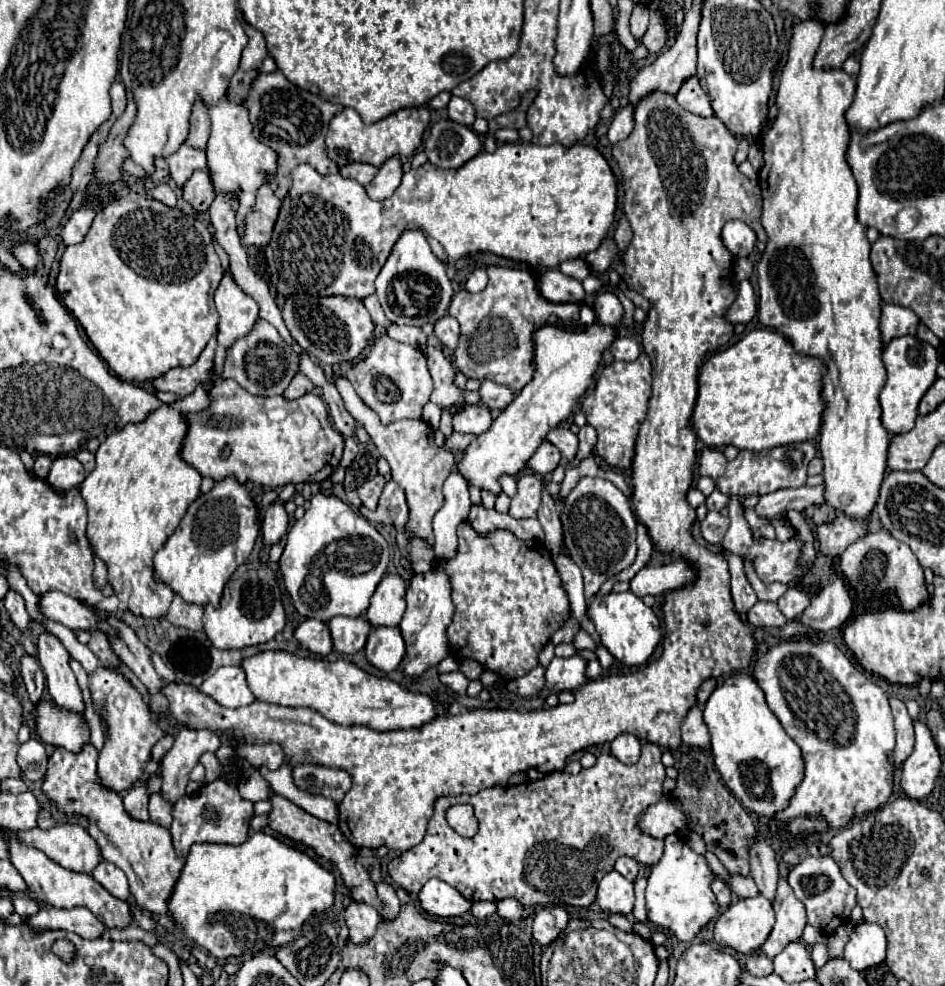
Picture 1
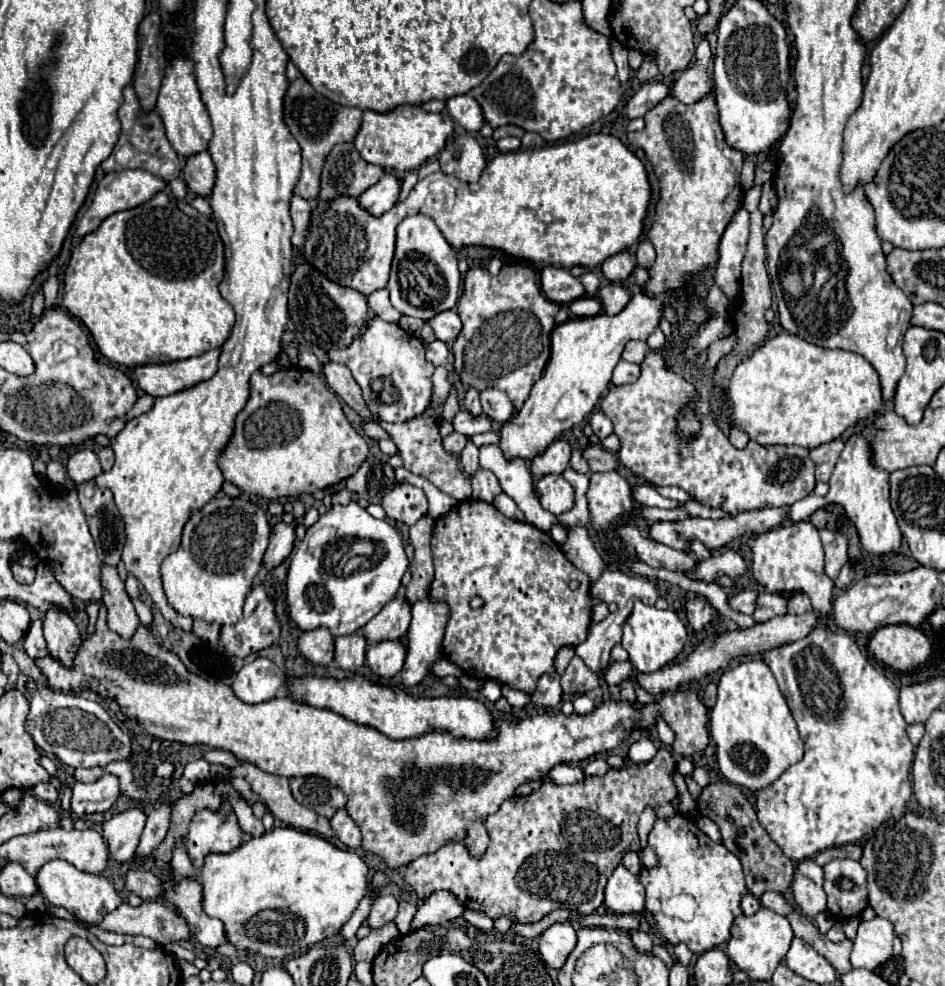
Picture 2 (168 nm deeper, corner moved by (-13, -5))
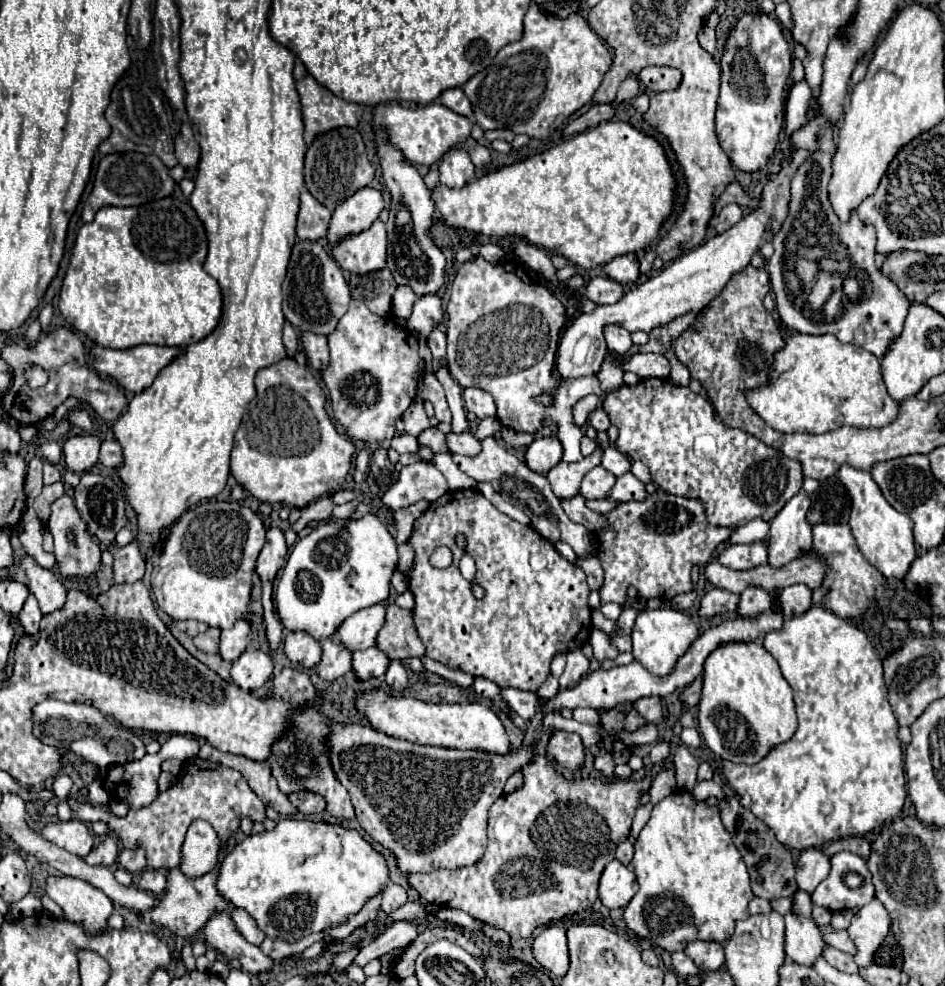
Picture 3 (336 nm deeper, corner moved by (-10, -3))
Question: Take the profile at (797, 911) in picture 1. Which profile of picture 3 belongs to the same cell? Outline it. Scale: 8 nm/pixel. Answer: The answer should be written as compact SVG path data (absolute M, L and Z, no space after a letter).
M819 848L803 850L797 858L797 884L805 892L813 892L821 880L827 878L831 870L829 856Z

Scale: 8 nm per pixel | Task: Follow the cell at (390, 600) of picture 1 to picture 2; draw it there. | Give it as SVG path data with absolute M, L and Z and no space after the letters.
M404 596L392 598L364 628L364 636L368 642L382 640L398 640L408 632L408 624L412 622L412 604L404 600Z

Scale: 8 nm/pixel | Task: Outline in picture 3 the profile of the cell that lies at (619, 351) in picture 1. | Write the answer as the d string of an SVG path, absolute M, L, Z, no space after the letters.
M605 326L605 342L607 348L617 354L625 354L633 346L631 334L623 326Z

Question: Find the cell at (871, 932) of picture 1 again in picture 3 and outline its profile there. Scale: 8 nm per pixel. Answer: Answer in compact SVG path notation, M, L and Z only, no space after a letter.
M877 898L865 904L851 918L851 926L847 928L847 932L853 938L853 942L857 944L855 962L859 964L859 968L865 968L873 962L873 954L879 948L879 944L883 942L883 938L887 936L889 926L891 926L891 918L885 906Z

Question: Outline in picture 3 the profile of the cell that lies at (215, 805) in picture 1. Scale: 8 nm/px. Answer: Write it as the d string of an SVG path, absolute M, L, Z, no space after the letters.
M193 822L187 830L181 848L179 870L189 878L197 878L211 872L219 858L219 844L221 842L209 822Z

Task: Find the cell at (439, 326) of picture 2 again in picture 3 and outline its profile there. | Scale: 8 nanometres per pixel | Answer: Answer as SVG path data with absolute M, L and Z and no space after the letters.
M427 294L425 298L417 298L411 310L411 316L407 320L407 330L419 338L429 336L435 324L441 324L443 320L443 310L441 310L441 298Z

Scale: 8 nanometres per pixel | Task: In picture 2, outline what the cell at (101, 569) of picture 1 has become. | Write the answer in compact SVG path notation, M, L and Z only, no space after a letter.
M94 480L78 486L78 498L86 512L98 556L108 566L118 566L124 546L124 522L114 506L112 492L98 488Z

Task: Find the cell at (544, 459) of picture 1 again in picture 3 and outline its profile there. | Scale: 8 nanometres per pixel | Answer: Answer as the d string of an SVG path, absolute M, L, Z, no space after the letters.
M555 436L535 438L525 452L525 464L539 474L547 474L563 456L561 442Z

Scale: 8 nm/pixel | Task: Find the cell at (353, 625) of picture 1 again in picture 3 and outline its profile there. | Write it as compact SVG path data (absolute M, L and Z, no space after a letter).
M325 638L321 646L323 646L323 656L321 662L315 666L319 678L333 682L351 672L351 652L343 644L335 642L333 638Z

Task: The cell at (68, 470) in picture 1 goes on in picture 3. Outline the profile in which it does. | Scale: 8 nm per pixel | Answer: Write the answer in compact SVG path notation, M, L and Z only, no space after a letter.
M95 434L67 438L67 442L63 446L63 456L65 456L67 468L77 474L91 470L97 464L99 446L101 446L101 440Z

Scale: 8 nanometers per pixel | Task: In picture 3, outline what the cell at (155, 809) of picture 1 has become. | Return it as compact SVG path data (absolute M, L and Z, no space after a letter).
M173 868L167 876L167 887L165 894L161 896L159 906L149 910L149 912L145 912L145 914L139 914L139 916L145 922L167 926L171 932L175 932L177 936L187 940L187 938L195 936L197 930L201 926L205 926L205 922L209 918L213 918L213 914L223 912L223 910L229 908L229 900L221 898L221 894L217 894L215 882L217 882L217 872L215 870L211 870L209 874L199 876L199 878L187 878L185 874L181 874L179 868Z

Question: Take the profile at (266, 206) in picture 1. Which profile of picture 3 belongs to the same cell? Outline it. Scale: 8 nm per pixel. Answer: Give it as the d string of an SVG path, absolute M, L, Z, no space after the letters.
M307 190L301 192L301 210L297 220L297 238L301 240L319 240L325 238L331 212L319 204Z

